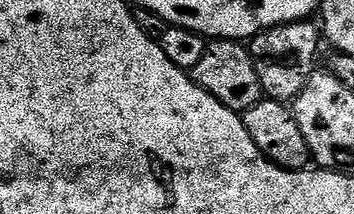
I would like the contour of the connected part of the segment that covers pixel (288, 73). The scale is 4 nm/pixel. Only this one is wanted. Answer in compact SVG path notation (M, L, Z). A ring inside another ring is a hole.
M315 21L286 23L262 31L250 40L249 50L255 62L257 77L261 77L263 94L268 100L290 104L303 92L317 70L315 62L319 59L319 43L321 44L321 27Z

